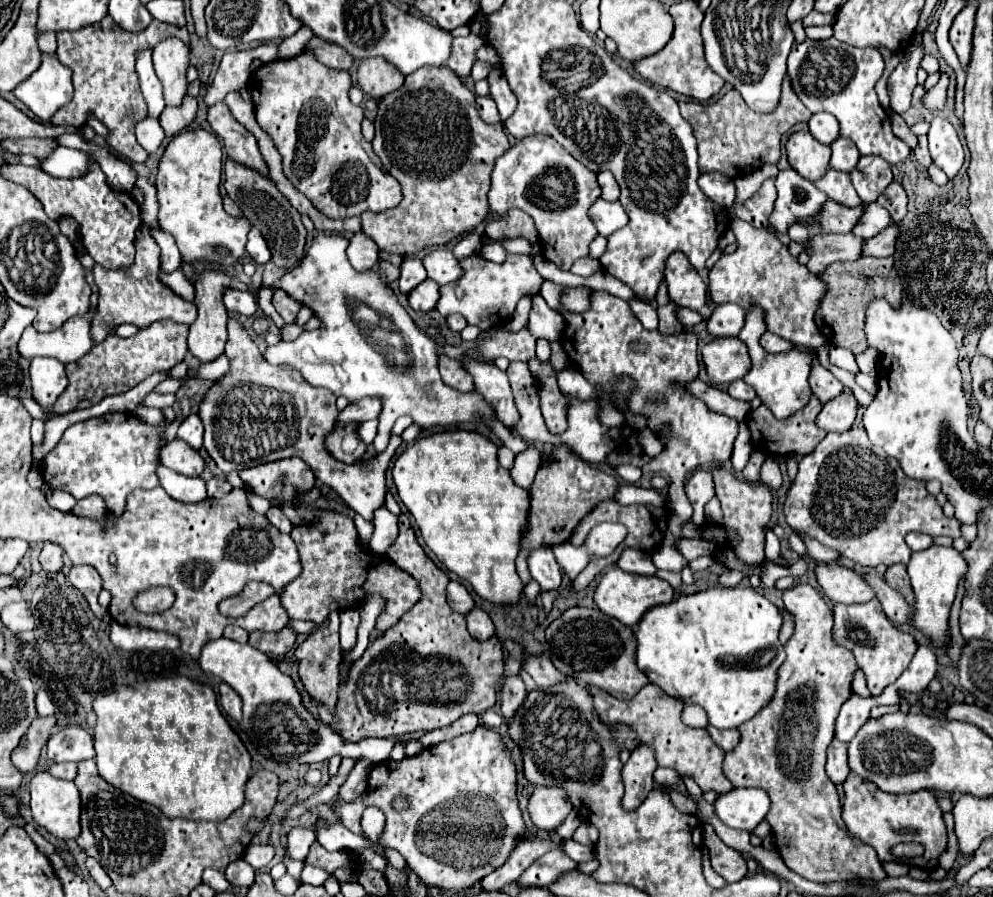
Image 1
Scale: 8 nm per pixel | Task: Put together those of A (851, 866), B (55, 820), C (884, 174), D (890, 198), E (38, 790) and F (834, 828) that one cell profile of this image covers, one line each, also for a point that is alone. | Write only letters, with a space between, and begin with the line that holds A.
A F
B E
C
D

